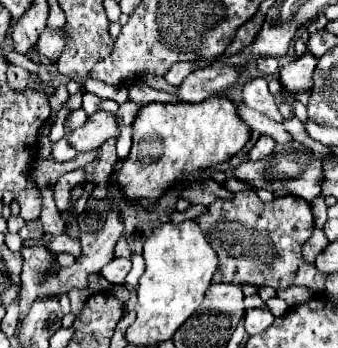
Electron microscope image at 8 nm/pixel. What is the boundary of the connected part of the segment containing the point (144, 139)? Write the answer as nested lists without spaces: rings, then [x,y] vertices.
[[[209,97],[201,103],[149,103],[145,105],[137,119],[133,121],[133,147],[127,159],[121,161],[121,169],[115,171],[117,187],[123,193],[127,203],[135,203],[139,207],[149,207],[155,203],[161,193],[173,189],[183,175],[201,175],[201,171],[221,165],[229,161],[241,147],[249,141],[251,129],[239,119],[235,105],[225,97]]]

